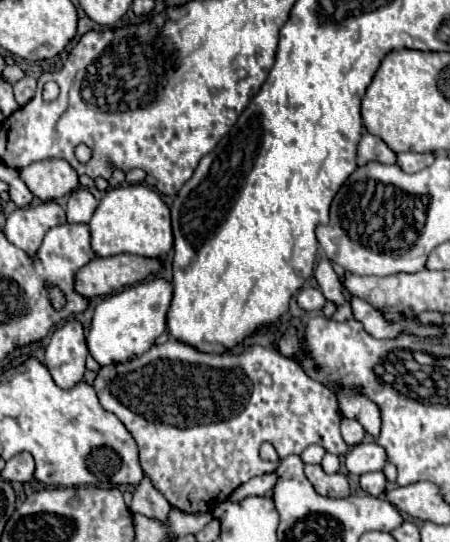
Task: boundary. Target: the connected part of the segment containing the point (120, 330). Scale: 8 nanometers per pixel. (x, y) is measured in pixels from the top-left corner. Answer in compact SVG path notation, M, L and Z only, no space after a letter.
M165 279L137 283L103 299L93 313L87 333L87 349L99 365L125 363L141 357L155 345L155 339L167 331L167 311L173 297L173 285Z

